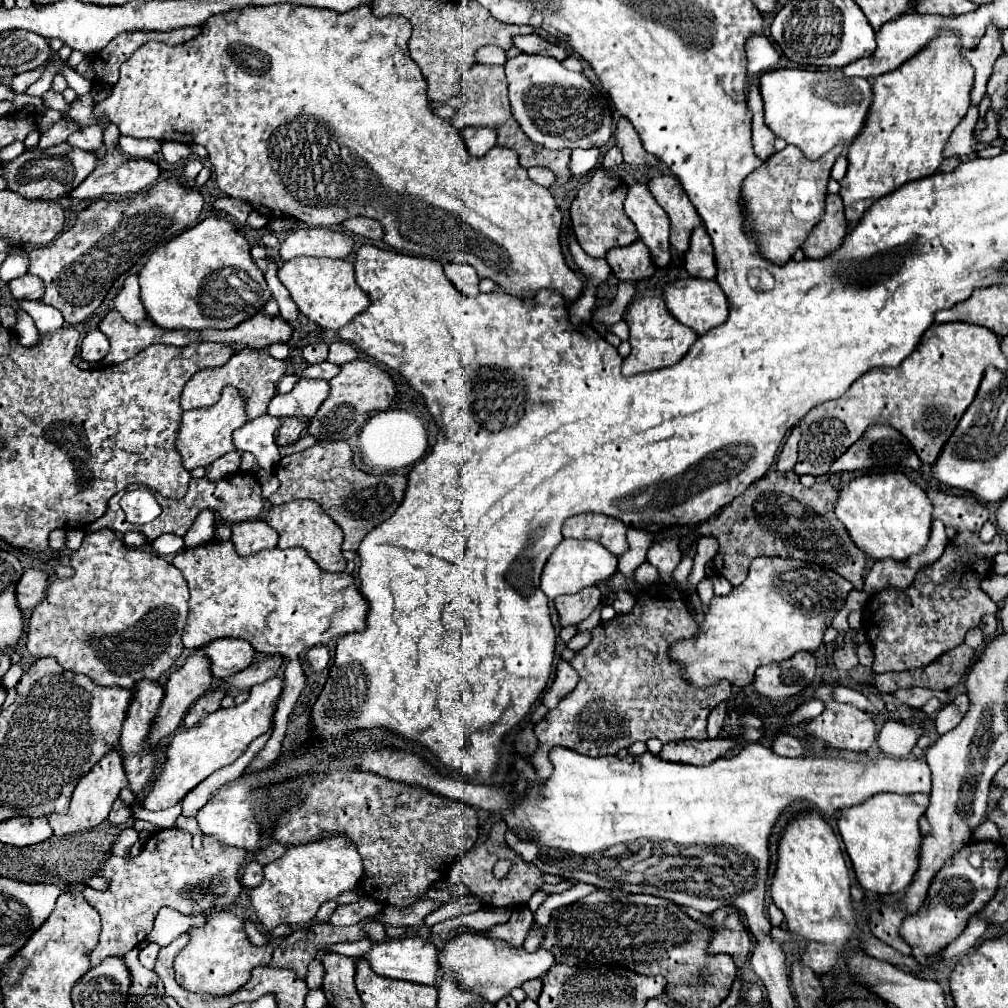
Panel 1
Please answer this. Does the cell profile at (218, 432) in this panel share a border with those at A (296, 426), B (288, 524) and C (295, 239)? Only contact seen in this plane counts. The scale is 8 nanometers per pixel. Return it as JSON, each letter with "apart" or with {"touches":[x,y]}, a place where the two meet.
{"A":"apart","B":"apart","C":"apart"}

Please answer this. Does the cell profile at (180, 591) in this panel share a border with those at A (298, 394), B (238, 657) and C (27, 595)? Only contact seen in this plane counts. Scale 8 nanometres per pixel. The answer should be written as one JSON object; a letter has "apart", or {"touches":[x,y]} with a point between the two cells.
{"A":"apart","B":"apart","C":{"touches":[44,595]}}

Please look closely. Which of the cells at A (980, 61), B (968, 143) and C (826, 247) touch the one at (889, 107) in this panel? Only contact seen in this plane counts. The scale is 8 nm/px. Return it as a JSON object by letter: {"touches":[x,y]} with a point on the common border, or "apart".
{"A":{"touches":[973,75]},"B":{"touches":[952,132]},"C":{"touches":[843,209]}}

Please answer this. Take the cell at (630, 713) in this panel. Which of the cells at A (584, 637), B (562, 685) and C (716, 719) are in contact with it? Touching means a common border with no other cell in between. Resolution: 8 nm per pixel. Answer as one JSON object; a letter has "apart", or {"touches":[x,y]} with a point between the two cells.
{"A":{"touches":[587,644]},"B":{"touches":[573,688]},"C":{"touches":[710,713]}}

